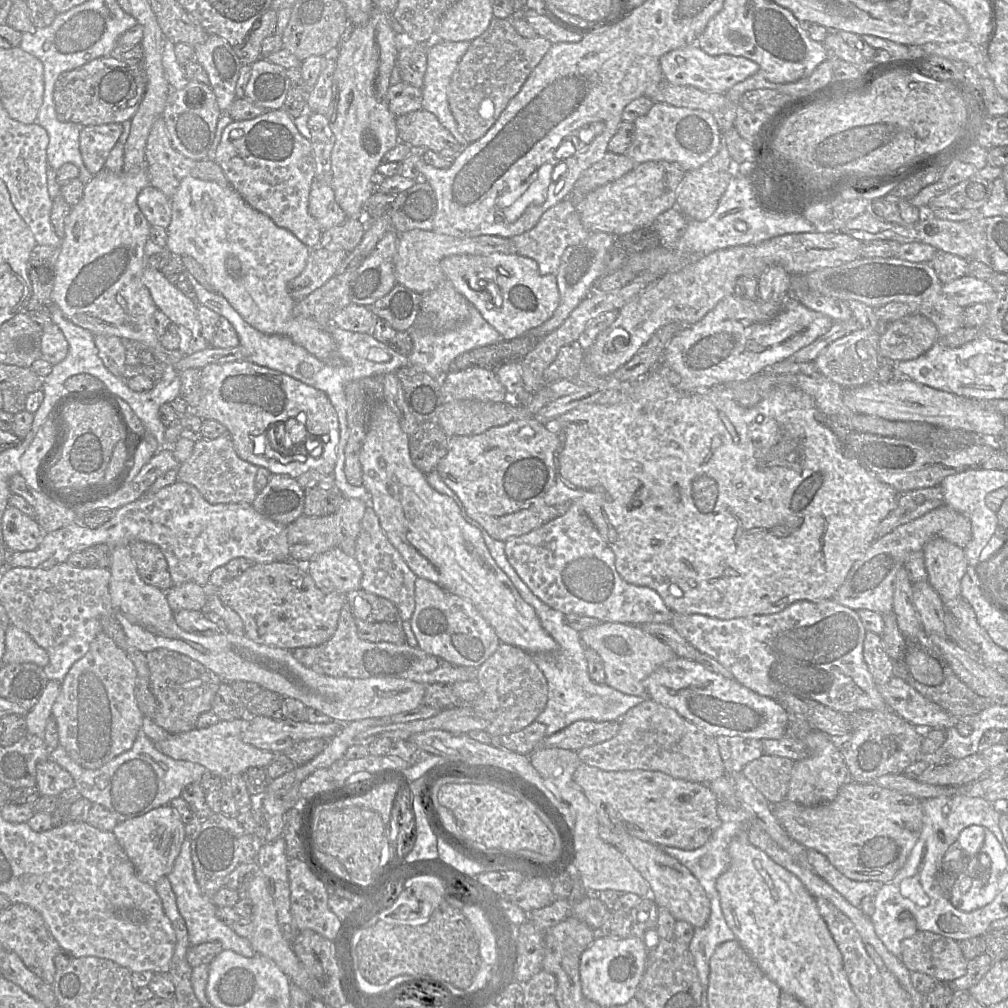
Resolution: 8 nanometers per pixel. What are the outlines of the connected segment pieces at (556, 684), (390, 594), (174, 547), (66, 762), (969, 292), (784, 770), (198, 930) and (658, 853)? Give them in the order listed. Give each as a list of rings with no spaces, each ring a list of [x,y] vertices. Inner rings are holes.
[[[466,515],[465,519],[468,523],[471,523],[480,530],[485,544],[496,564],[509,577],[524,601],[534,608],[543,629],[557,643],[557,649],[555,651],[530,654],[548,683],[547,704],[536,718],[537,722],[543,723],[546,726],[545,737],[555,734],[578,720],[591,720],[595,722],[619,721],[631,708],[646,699],[650,699],[647,696],[624,694],[607,684],[593,682],[588,674],[585,646],[580,638],[580,633],[566,622],[563,613],[545,604],[534,595],[523,582],[507,559],[505,542],[493,539],[478,522]]]
[[[371,505],[365,510],[353,556],[363,573],[360,589],[388,599],[398,608],[402,621],[410,621],[415,609],[417,576],[383,532],[378,516]]]
[[[177,481],[118,508],[109,521],[95,529],[75,522],[45,533],[35,550],[9,551],[6,567],[49,569],[66,562],[73,553],[82,552],[93,545],[106,544],[114,548],[128,546],[133,541],[149,542],[160,548],[174,585],[193,582],[207,586],[214,569],[238,557],[247,558],[254,564],[290,560],[286,525],[264,517],[250,504],[210,504],[196,487]]]
[[[141,731],[130,750],[118,755],[99,769],[90,770],[81,767],[68,756],[61,745],[50,752],[50,759],[71,774],[75,786],[80,791],[82,797],[90,800],[93,804],[103,806],[115,816],[118,822],[136,818],[153,809],[169,805],[174,798],[181,796],[184,787],[194,782],[199,783],[202,775],[207,771],[207,769],[199,763],[186,760],[175,760],[166,756],[160,752],[156,748],[155,743]],[[98,776],[107,779],[107,785],[104,789],[100,789],[96,785],[95,779]]]
[[[964,276],[942,286],[947,298],[956,305],[966,308],[971,304],[989,304],[996,298],[996,294],[987,280]]]
[[[763,754],[741,771],[769,803],[782,802],[788,793],[795,761],[787,757]]]
[[[186,836],[184,839],[181,851],[175,861],[172,871],[168,875],[168,879],[175,893],[179,912],[185,920],[191,946],[205,942],[218,941],[222,944],[223,950],[232,950],[244,957],[253,957],[256,954],[248,938],[236,934],[231,926],[225,924],[217,917],[217,906],[213,903],[212,898],[208,898],[201,891],[195,878],[194,864],[191,856],[190,836]]]
[[[599,826],[600,837],[615,846],[648,881],[651,897],[658,907],[667,909],[674,918],[690,923],[694,928],[706,925],[710,916],[710,901],[699,880],[681,862],[664,852],[663,848],[623,831]]]

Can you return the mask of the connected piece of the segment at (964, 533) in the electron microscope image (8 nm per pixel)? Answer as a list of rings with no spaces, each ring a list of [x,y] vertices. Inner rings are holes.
[[[943,505],[897,527],[874,541],[864,556],[854,563],[843,584],[831,599],[855,611],[868,609],[882,615],[892,612],[897,571],[905,565],[910,554],[923,550],[927,542],[935,537],[964,548],[972,538],[971,522],[960,512]]]

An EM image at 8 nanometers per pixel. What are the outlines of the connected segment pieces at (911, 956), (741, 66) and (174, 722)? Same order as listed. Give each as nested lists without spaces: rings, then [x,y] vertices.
[[[922,931],[902,941],[901,962],[911,973],[922,972],[949,983],[966,974],[968,960],[955,940]]]
[[[697,44],[678,48],[660,58],[664,79],[674,85],[689,85],[709,93],[725,94],[735,84],[759,71],[760,66],[745,57],[722,54],[711,56]]]
[[[158,648],[145,653],[145,656],[151,690],[158,702],[158,710],[152,720],[169,734],[195,729],[199,716],[212,710],[212,701],[222,680],[200,662],[176,651]]]

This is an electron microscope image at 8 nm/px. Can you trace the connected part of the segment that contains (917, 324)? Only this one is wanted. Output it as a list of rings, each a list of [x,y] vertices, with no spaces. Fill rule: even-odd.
[[[910,314],[888,323],[879,340],[879,353],[890,362],[913,360],[939,341],[936,326],[920,314]]]

